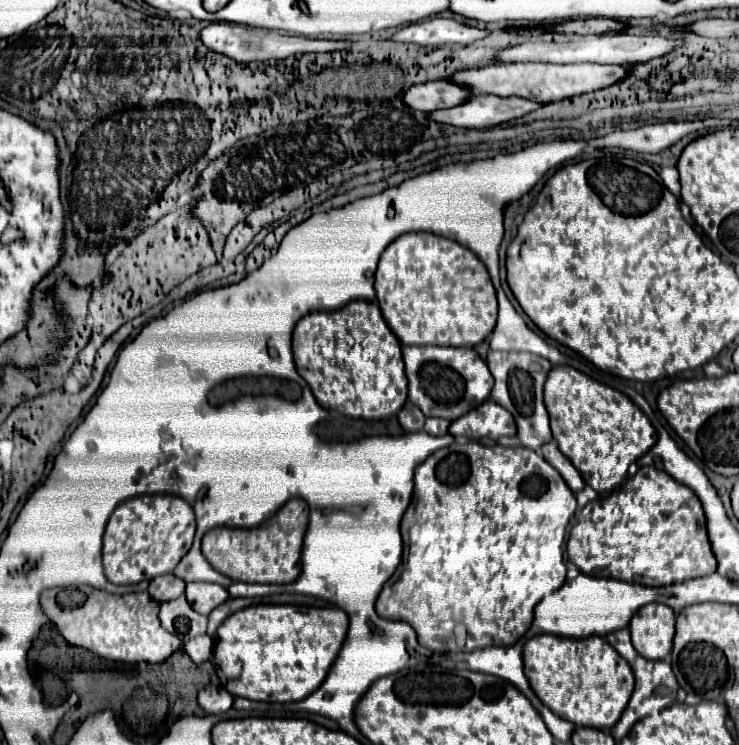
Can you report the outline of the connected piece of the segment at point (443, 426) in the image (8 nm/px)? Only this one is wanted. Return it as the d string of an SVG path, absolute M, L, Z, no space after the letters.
M428 419L424 423L424 431L430 435L446 435L448 433L448 425L450 421L442 421L442 419Z

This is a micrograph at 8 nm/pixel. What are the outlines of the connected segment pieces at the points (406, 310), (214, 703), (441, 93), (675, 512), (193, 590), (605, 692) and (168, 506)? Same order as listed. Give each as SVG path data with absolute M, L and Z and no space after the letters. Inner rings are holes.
M406 233L380 257L374 278L380 311L402 345L474 347L484 341L498 313L496 291L482 261L452 239Z
M218 687L202 689L198 693L198 705L208 713L224 713L224 711L228 711L232 707L232 701L234 701L234 697L226 689L218 689Z
M428 81L422 85L412 85L402 101L416 109L416 111L436 111L436 109L448 109L448 107L456 107L462 105L466 101L466 97L470 95L468 89L462 89L458 85L450 85L448 81Z
M640 467L638 473L628 477L620 489L586 503L586 507L576 513L576 523L570 529L566 551L570 563L586 575L612 577L646 587L666 587L716 571L716 559L706 535L706 517L698 497L692 489L674 481L668 473L656 467Z
M186 583L184 595L194 605L194 611L202 615L208 615L228 599L228 591L216 583Z
M540 633L524 647L524 669L536 697L574 725L610 729L622 715L634 689L630 665L604 641L604 637L566 639Z
M140 495L126 499L116 507L104 531L104 575L116 585L126 585L172 573L192 547L194 531L194 511L182 497Z

